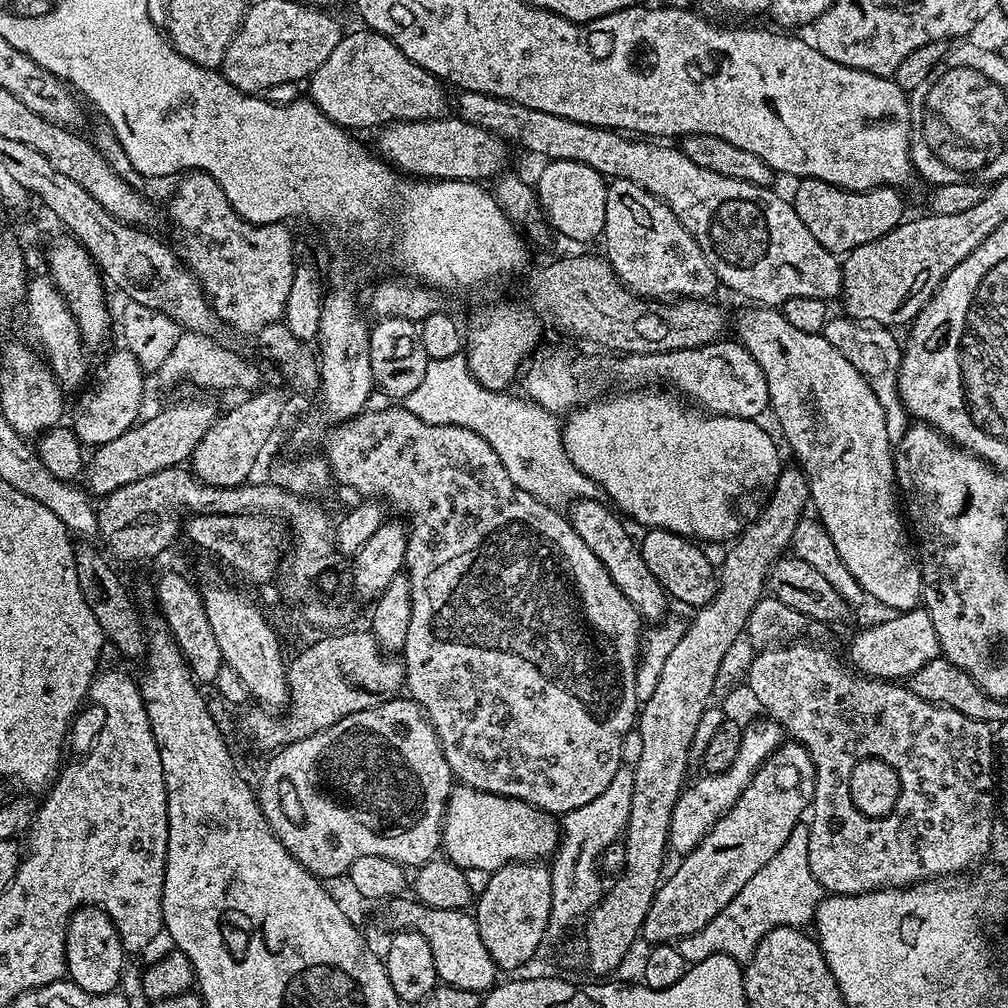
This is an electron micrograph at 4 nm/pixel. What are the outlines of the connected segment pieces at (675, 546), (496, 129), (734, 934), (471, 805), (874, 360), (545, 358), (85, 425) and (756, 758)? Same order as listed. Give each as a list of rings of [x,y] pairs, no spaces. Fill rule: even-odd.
[[[650,528],[643,533],[639,541],[640,553],[650,566],[650,574],[658,578],[673,601],[680,604],[689,604],[692,610],[700,608],[703,604],[709,604],[714,598],[718,587],[717,577],[714,575],[714,564],[708,561],[708,556],[703,552],[701,545],[695,539],[687,536],[679,536],[677,532],[671,532],[665,528]]]
[[[465,92],[459,93],[460,97],[455,97],[454,112],[459,119],[478,126],[482,130],[492,132],[495,136],[501,136],[506,142],[513,145],[521,144],[528,152],[533,152],[536,156],[544,156],[545,161],[550,160],[573,160],[574,162],[582,162],[586,166],[590,166],[594,170],[598,170],[600,175],[605,178],[619,178],[629,180],[638,186],[645,188],[652,196],[656,196],[664,203],[678,218],[678,222],[682,222],[682,226],[694,238],[694,242],[698,242],[698,246],[702,250],[702,254],[706,254],[706,262],[710,262],[710,266],[714,270],[717,281],[721,285],[724,284],[732,292],[737,292],[740,296],[745,296],[748,302],[756,306],[783,306],[790,298],[818,298],[819,300],[835,301],[836,296],[841,295],[844,283],[842,282],[842,274],[844,269],[841,261],[838,259],[837,253],[826,250],[822,246],[822,242],[818,242],[818,238],[814,238],[814,234],[810,234],[810,230],[806,230],[806,226],[802,222],[802,218],[798,218],[798,214],[794,210],[791,199],[782,197],[772,188],[759,188],[750,182],[738,182],[738,178],[726,178],[722,174],[714,174],[714,170],[702,170],[702,166],[694,166],[694,162],[690,162],[690,158],[686,158],[684,152],[679,148],[671,148],[668,142],[653,142],[648,138],[629,138],[627,135],[621,134],[619,131],[611,128],[592,128],[588,124],[582,122],[574,122],[570,118],[558,118],[558,114],[546,114],[542,110],[530,110],[530,106],[522,106],[518,102],[510,102],[509,100],[499,100],[497,96],[490,94],[482,94],[481,92]]]
[[[801,822],[790,834],[779,857],[772,861],[770,870],[765,870],[757,879],[746,882],[740,893],[704,929],[679,941],[682,958],[689,965],[694,965],[714,954],[726,954],[735,960],[747,962],[754,954],[758,942],[762,942],[762,938],[766,938],[770,930],[803,929],[811,925],[816,907],[822,899],[822,889],[814,874],[810,874],[809,850],[808,825]]]
[[[463,786],[453,787],[448,796],[448,805],[444,811],[444,830],[442,833],[442,852],[459,868],[473,870],[477,868],[483,874],[491,874],[510,862],[536,862],[545,856],[551,857],[560,844],[561,829],[553,813],[530,806],[521,800],[512,800],[508,796],[495,796],[489,792],[479,792]]]
[[[837,314],[837,316],[833,315],[828,319],[822,335],[826,338],[826,342],[830,342],[830,346],[834,346],[844,355],[846,362],[850,362],[850,366],[854,366],[854,370],[858,370],[858,374],[862,374],[866,378],[870,390],[874,390],[874,398],[878,398],[878,402],[886,414],[886,434],[895,446],[902,442],[906,430],[910,427],[910,417],[904,408],[904,403],[900,397],[900,387],[898,386],[902,344],[901,341],[896,341],[896,336],[892,332],[895,331],[891,327],[882,324],[865,324],[863,320],[852,320],[846,315]]]
[[[721,338],[701,348],[673,352],[651,352],[641,356],[600,355],[604,356],[583,356],[580,352],[544,352],[541,356],[533,355],[522,372],[523,395],[547,412],[567,414],[581,407],[589,398],[615,389],[612,387],[616,380],[628,390],[651,385],[656,380],[669,380],[673,384],[669,385],[677,393],[718,416],[756,420],[770,408],[770,390],[766,386],[766,374],[762,374],[762,366],[754,362],[750,350],[732,338]]]
[[[128,349],[114,351],[97,370],[95,369],[92,389],[83,389],[74,410],[70,412],[70,427],[85,447],[100,447],[112,442],[141,419],[140,407],[144,404],[144,379],[146,373],[138,358]]]
[[[761,718],[745,727],[740,734],[740,750],[735,755],[731,766],[722,772],[701,775],[701,780],[694,788],[688,786],[680,793],[674,806],[674,814],[670,818],[669,849],[674,853],[683,854],[694,850],[702,838],[706,838],[709,830],[732,809],[734,802],[746,790],[746,786],[754,778],[754,774],[767,762],[770,754],[774,754],[782,743],[782,729],[775,720]],[[781,736],[781,737],[780,737]],[[692,788],[692,789],[691,789]]]

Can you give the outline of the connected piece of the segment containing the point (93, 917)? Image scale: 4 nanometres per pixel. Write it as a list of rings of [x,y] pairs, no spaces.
[[[85,906],[78,909],[70,918],[66,930],[64,966],[67,979],[92,996],[116,992],[120,975],[124,972],[124,959],[126,953],[112,917],[107,916],[101,908]]]

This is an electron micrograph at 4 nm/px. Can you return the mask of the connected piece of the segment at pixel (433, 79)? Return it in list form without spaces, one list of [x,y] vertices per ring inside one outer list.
[[[359,30],[341,35],[338,46],[330,53],[330,58],[318,66],[316,73],[307,81],[307,95],[313,104],[317,104],[333,122],[342,128],[357,130],[356,128],[379,129],[385,124],[391,124],[398,120],[438,120],[449,111],[450,96],[444,93],[445,85],[434,74],[422,70],[390,38],[371,30]]]

